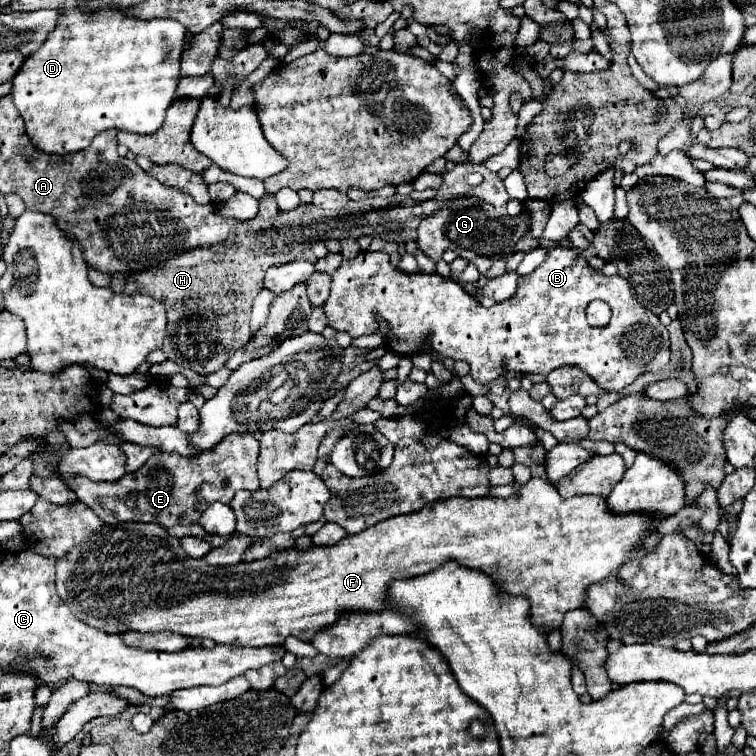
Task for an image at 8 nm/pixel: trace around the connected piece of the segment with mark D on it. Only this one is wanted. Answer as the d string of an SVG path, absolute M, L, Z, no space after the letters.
M106 6L106 8L100 8L100 10L64 8L64 10L58 10L58 12L60 12L60 16L58 16L56 28L48 34L44 44L26 58L26 62L22 64L22 68L18 70L18 74L14 78L14 90L12 90L14 104L16 104L20 116L26 122L26 132L28 132L30 140L40 150L44 150L48 154L64 156L64 154L72 154L72 152L84 150L98 132L108 130L108 128L128 130L128 132L136 132L136 134L152 134L152 132L156 132L162 126L162 122L164 122L166 108L170 106L170 102L174 98L174 92L176 92L176 86L178 86L178 82L182 78L180 76L180 54L182 54L182 44L184 44L184 40L188 36L186 28L182 28L182 24L178 24L176 20L142 20L142 18L126 14L126 10L114 8L114 6Z

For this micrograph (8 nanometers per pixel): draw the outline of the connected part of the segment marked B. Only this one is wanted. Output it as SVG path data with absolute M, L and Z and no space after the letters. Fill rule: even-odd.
M566 246L546 248L546 260L532 274L518 278L516 294L504 302L496 302L490 308L478 304L478 300L474 300L458 282L450 278L422 272L406 274L390 264L390 256L386 252L360 252L356 258L344 260L332 274L332 292L324 304L324 312L332 328L346 330L354 338L376 332L376 318L384 318L390 328L388 346L400 356L418 352L422 340L430 338L432 332L432 350L438 350L452 360L468 362L470 376L480 384L496 380L504 368L512 372L532 372L546 376L554 368L576 366L586 372L602 390L622 392L642 374L660 372L670 362L670 338L666 326L662 326L658 316L632 296L628 280L620 274L606 276L602 270L592 268L576 248ZM592 300L604 300L610 306L612 318L608 326L594 328L586 322L586 306Z

